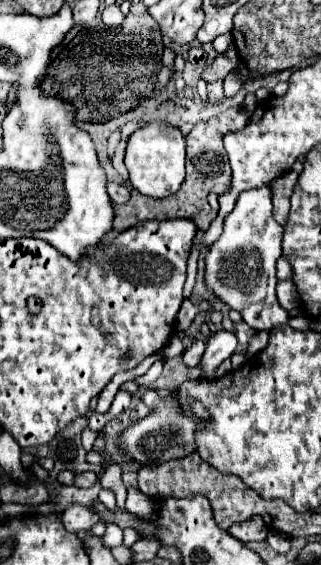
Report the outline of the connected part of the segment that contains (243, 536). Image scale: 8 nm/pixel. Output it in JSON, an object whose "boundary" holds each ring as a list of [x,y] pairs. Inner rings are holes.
{"boundary":[[[253,518],[247,522],[237,522],[229,528],[229,534],[235,536],[241,542],[255,542],[255,540],[265,540],[267,538],[267,526],[263,524],[263,520]]]}

